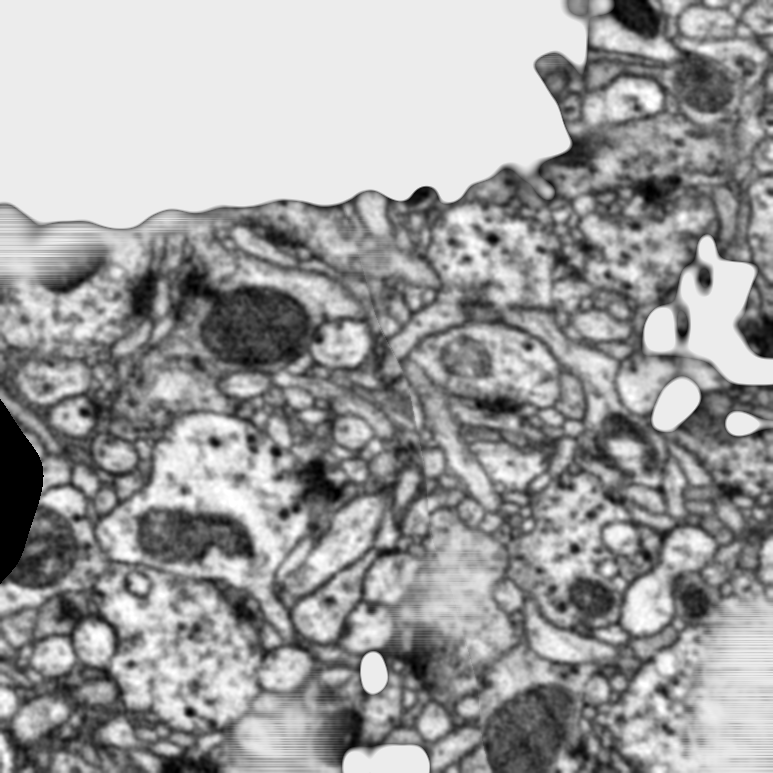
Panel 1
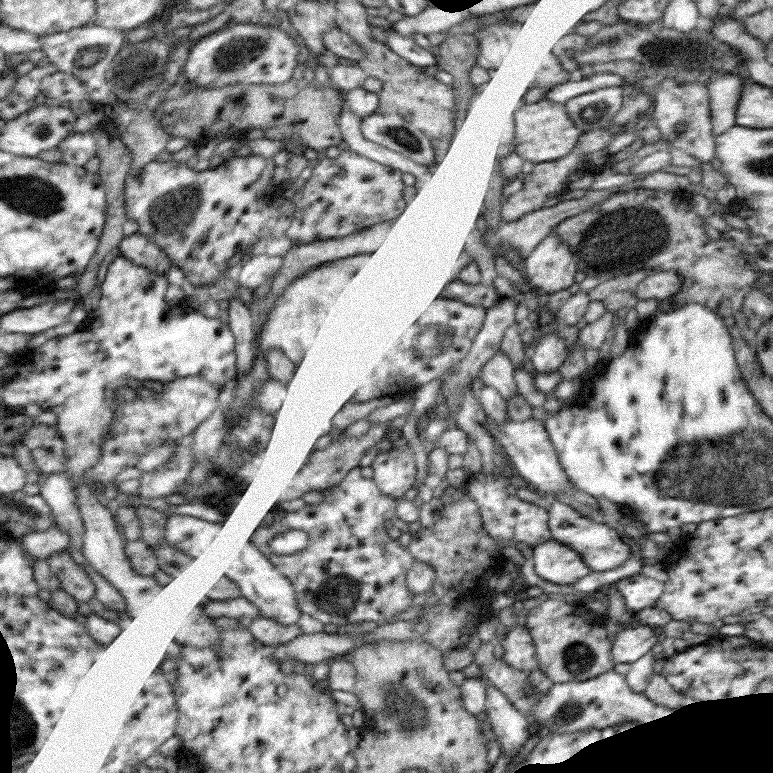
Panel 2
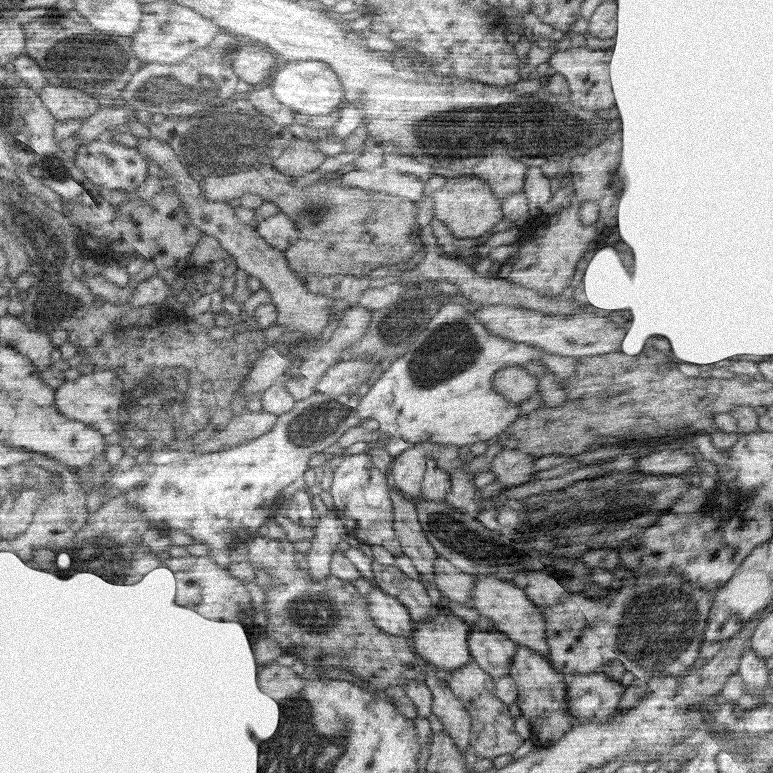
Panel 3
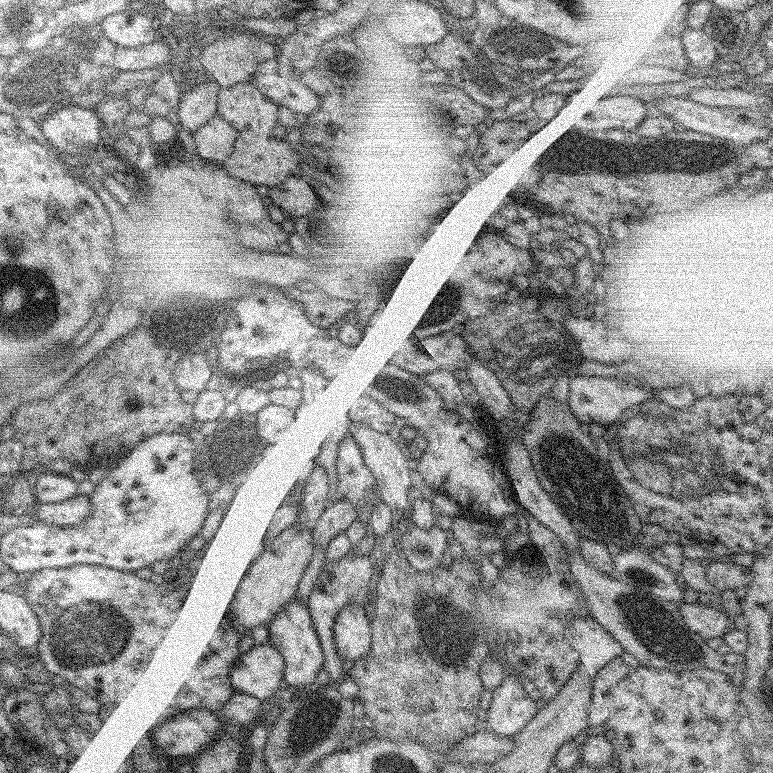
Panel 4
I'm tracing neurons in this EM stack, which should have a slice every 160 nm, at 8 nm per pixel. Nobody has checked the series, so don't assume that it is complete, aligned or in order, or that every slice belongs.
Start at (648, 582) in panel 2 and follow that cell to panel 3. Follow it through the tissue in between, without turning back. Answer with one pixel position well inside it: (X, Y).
(490, 652)

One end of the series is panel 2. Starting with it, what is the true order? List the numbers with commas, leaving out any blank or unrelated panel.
2, 1, 4, 3

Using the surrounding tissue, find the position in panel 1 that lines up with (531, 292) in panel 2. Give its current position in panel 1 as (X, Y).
(365, 358)

